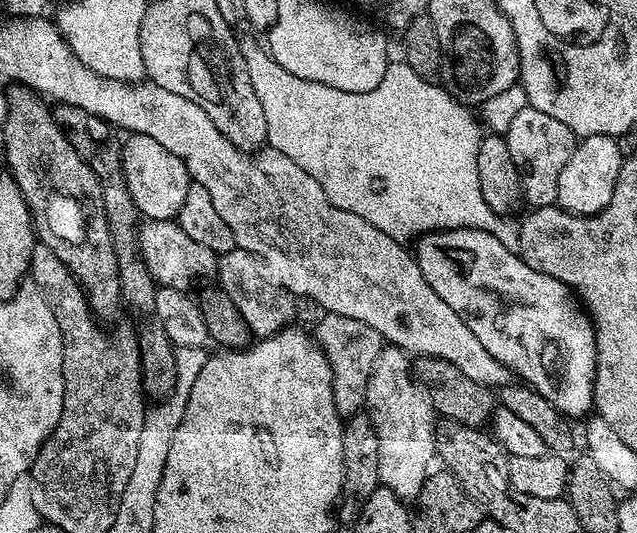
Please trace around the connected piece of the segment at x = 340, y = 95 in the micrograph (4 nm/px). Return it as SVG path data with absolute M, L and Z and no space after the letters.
M248 43L248 58L246 69L250 73L250 85L254 85L254 93L258 93L258 101L262 101L262 113L266 113L266 129L268 130L267 146L271 150L282 153L294 161L294 165L302 165L318 185L322 185L322 193L330 201L330 205L338 205L338 209L346 209L346 213L354 213L370 225L386 232L391 239L401 241L411 240L413 237L427 235L429 231L452 231L456 227L476 227L479 231L488 231L494 237L502 241L502 245L513 249L520 246L520 233L517 224L509 221L505 216L499 215L490 207L486 197L482 195L482 185L480 184L480 173L478 165L478 155L480 153L480 141L482 138L482 123L475 114L472 115L467 106L459 98L454 97L451 90L443 91L439 82L431 79L424 79L407 62L393 62L385 73L384 79L372 91L366 93L350 93L342 89L334 89L330 85L322 85L314 81L306 81L302 77L294 77L294 73L286 73L278 61L274 61L272 56L265 51L256 51L252 43Z

